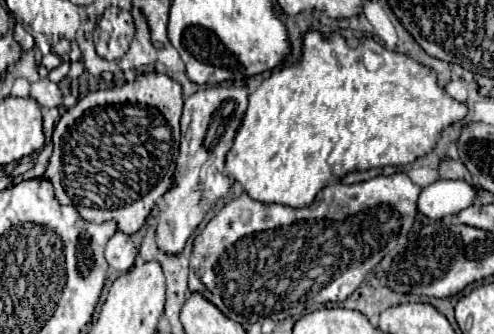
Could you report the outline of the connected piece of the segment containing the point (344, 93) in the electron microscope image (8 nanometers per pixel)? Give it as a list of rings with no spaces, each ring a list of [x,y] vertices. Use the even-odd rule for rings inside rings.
[[[306,32],[304,38],[302,38],[302,44],[304,44],[304,54],[300,58],[300,64],[294,64],[294,66],[282,66],[282,68],[276,68],[272,70],[270,78],[266,78],[258,90],[250,96],[248,100],[248,110],[244,114],[244,120],[236,132],[236,140],[234,140],[234,146],[230,148],[230,152],[226,154],[226,170],[224,174],[232,180],[232,182],[238,182],[242,186],[242,190],[258,200],[258,202],[274,202],[274,204],[284,204],[284,206],[292,206],[292,208],[304,208],[308,204],[312,204],[312,200],[316,198],[316,194],[330,182],[330,180],[342,180],[348,172],[354,172],[354,170],[370,170],[370,168],[376,168],[376,166],[396,166],[396,164],[408,164],[408,162],[414,162],[416,158],[428,154],[436,140],[440,138],[440,132],[452,124],[452,122],[458,122],[466,116],[466,106],[462,102],[456,102],[452,100],[446,90],[442,90],[436,82],[436,74],[414,62],[412,58],[404,56],[404,54],[398,54],[398,52],[388,52],[386,48],[382,48],[374,38],[362,38],[362,44],[358,44],[358,48],[350,48],[346,46],[344,38],[340,38],[338,34],[332,34],[328,38],[324,38],[322,34],[318,32]]]

